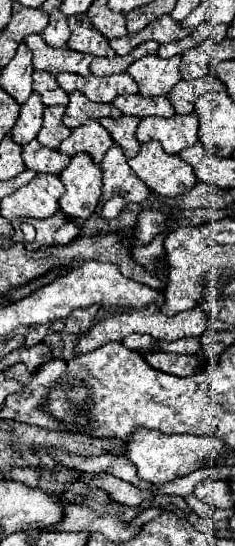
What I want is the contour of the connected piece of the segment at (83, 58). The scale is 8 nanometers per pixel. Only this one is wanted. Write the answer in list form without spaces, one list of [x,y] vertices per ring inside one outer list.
[[[29,34],[25,38],[25,44],[33,52],[33,66],[35,70],[45,70],[49,74],[59,74],[59,72],[73,72],[81,76],[89,76],[89,64],[93,60],[91,54],[83,52],[73,52],[69,48],[51,48],[45,44],[45,40],[39,34]]]

